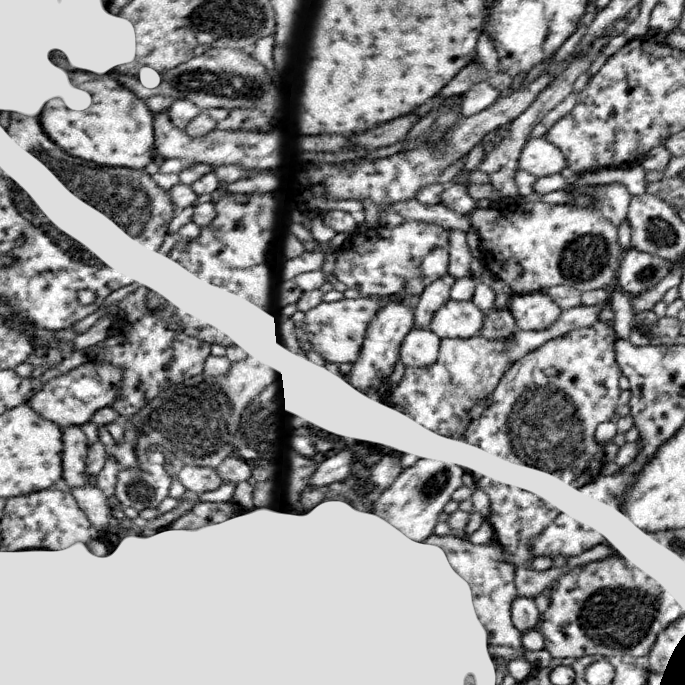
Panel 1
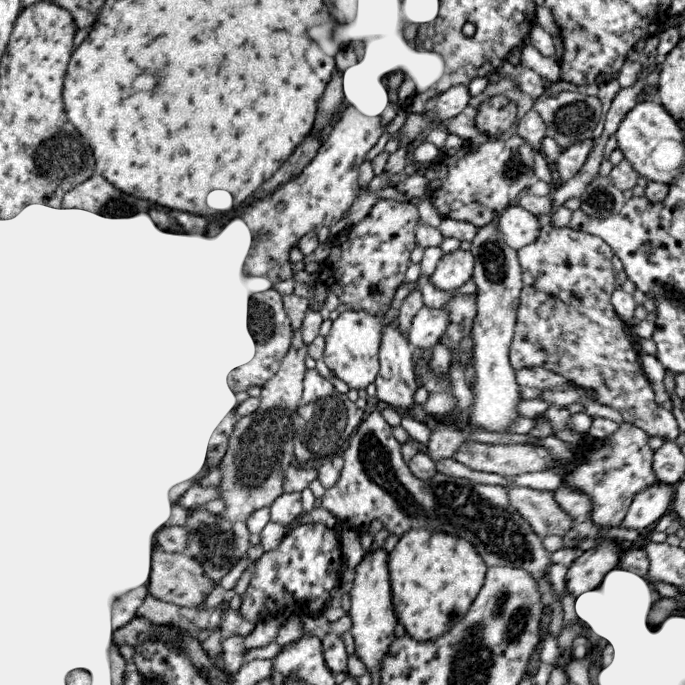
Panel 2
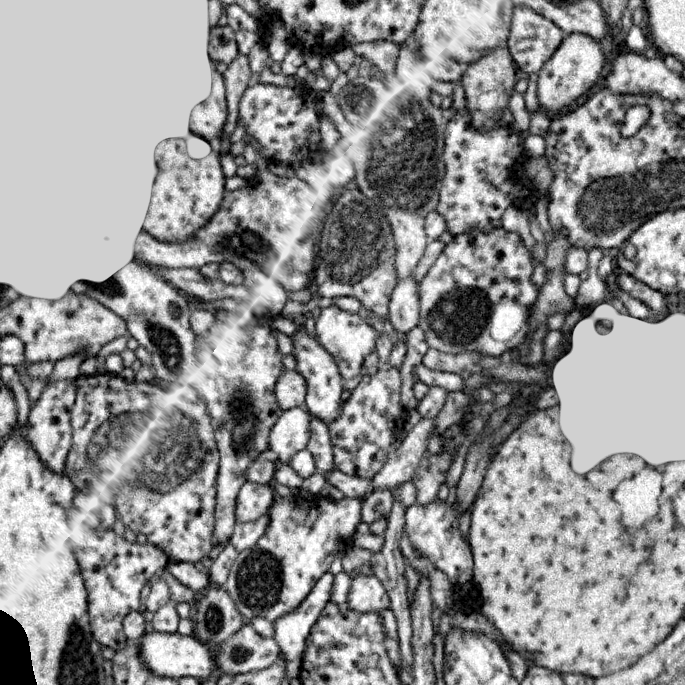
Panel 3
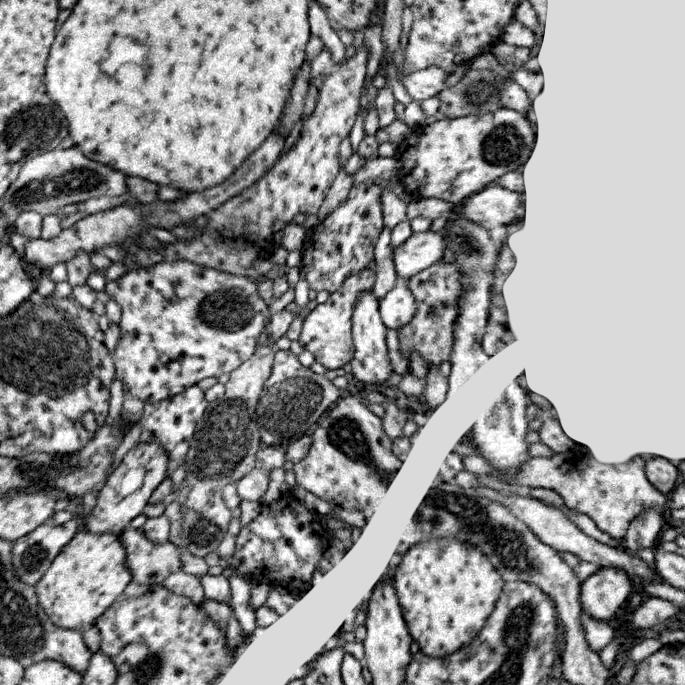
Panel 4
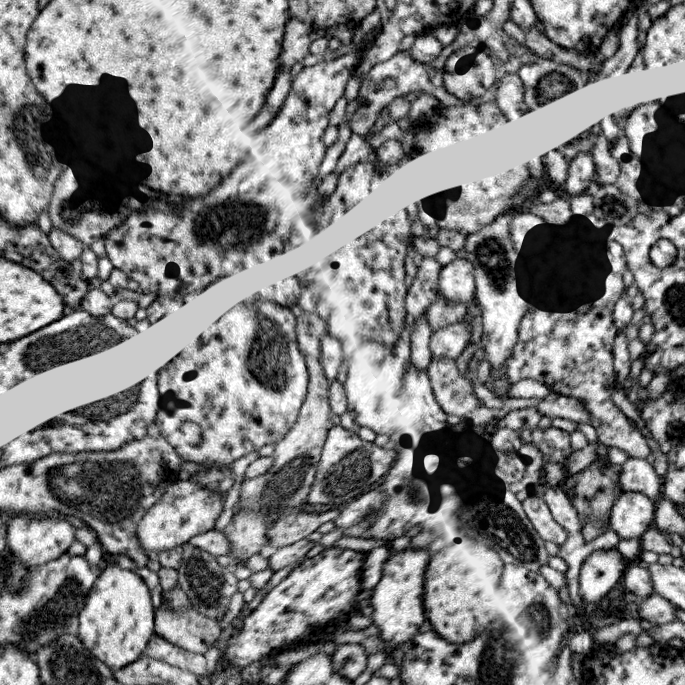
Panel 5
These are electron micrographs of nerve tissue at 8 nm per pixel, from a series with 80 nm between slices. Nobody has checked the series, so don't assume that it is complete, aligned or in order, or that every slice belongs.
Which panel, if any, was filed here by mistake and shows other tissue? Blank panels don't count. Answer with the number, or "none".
none

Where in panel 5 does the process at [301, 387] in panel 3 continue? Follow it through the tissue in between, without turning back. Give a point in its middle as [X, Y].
[448, 344]

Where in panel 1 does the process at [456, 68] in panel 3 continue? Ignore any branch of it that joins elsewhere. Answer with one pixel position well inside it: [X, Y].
[73, 470]

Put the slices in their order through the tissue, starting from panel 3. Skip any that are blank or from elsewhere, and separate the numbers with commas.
3, 1, 4, 2, 5

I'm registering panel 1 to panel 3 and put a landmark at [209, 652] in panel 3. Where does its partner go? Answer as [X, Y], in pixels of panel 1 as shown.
[677, 252]

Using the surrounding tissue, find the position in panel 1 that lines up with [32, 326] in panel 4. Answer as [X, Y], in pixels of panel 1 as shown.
[117, 183]

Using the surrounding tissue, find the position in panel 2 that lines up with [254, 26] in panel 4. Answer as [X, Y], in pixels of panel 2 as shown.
[277, 54]

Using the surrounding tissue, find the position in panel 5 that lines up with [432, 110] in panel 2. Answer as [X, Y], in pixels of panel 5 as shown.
[396, 61]

